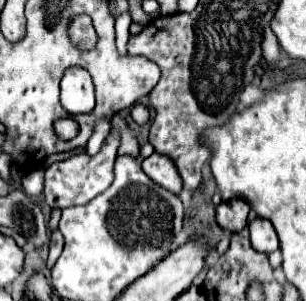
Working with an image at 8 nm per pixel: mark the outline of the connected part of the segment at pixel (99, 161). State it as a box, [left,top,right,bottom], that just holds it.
[43,127,119,209]

